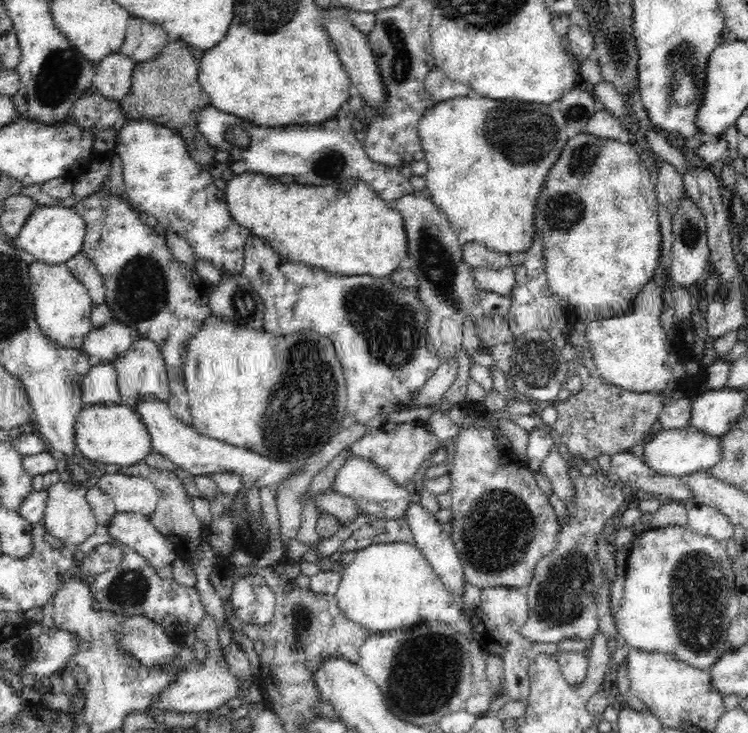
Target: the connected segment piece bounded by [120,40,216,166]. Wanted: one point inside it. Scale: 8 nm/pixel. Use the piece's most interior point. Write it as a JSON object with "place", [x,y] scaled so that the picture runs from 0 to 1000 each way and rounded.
{"place":[222,124]}

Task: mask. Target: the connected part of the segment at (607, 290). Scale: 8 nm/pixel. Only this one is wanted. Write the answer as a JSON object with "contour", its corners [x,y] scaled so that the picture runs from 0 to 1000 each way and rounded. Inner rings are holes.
{"contour":[[[773,180],[766,188],[761,188],[754,196],[743,226],[738,226],[733,246],[729,247],[722,266],[718,271],[718,292],[715,296],[715,314],[722,317],[727,330],[727,353],[730,362],[730,379],[735,398],[745,404],[758,416],[767,420],[767,432],[785,439],[802,437],[802,434],[817,434],[825,430],[840,430],[848,420],[849,408],[854,404],[856,396],[872,382],[874,368],[884,360],[884,336],[886,321],[882,314],[880,293],[880,278],[876,254],[870,250],[869,237],[861,220],[856,217],[853,207],[842,195],[832,195],[826,191],[807,190],[791,186],[783,180]]]}

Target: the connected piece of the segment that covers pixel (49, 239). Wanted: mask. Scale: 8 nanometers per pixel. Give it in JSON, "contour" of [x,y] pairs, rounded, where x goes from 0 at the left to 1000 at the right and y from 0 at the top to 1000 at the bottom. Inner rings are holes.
{"contour":[[[78,280],[49,281],[20,323],[20,337],[33,341],[47,356],[59,357],[61,362],[86,360],[108,345],[115,312],[112,300],[98,284],[84,284]]]}

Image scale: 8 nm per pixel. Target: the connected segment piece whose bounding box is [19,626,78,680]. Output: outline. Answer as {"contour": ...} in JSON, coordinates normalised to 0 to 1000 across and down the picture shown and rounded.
{"contour":[[[74,854],[57,855],[55,874],[56,888],[25,921],[43,920],[49,925],[61,928],[71,918],[87,913],[90,905],[104,891],[102,866]]]}

